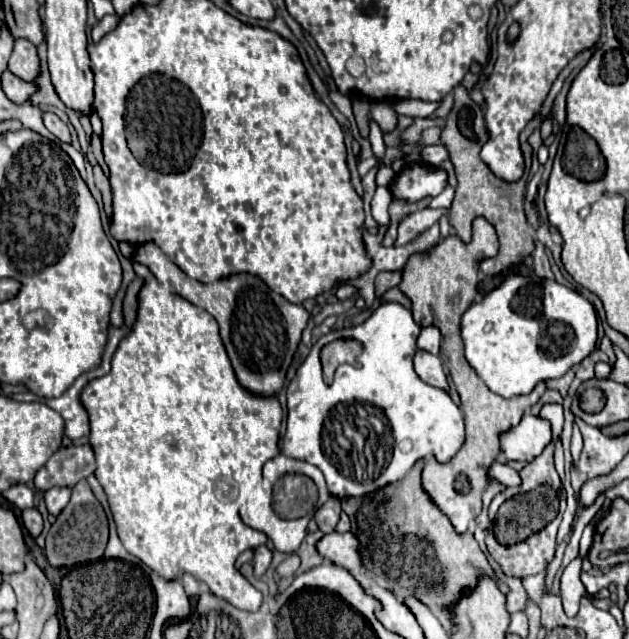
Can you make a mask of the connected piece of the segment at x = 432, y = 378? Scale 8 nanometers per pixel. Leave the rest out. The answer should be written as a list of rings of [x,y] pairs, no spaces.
[[[417,351],[415,359],[413,359],[413,365],[415,365],[415,373],[419,375],[421,381],[425,381],[425,383],[429,383],[433,387],[439,387],[443,391],[449,391],[447,375],[445,375],[443,363],[441,363],[441,359],[437,355]]]

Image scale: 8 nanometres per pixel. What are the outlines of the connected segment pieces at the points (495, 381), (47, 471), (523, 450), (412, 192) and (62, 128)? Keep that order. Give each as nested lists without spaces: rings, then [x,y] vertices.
[[[509,275],[497,289],[487,293],[481,303],[473,303],[463,313],[461,337],[465,343],[465,357],[483,383],[501,397],[515,397],[531,393],[539,381],[563,377],[573,365],[581,363],[595,349],[597,317],[591,301],[557,281],[537,275]]]
[[[89,443],[85,445],[69,445],[59,449],[57,453],[51,455],[51,459],[45,463],[45,467],[41,467],[35,475],[35,487],[41,491],[47,491],[49,487],[55,485],[69,485],[73,487],[79,479],[85,479],[87,475],[91,475],[95,471],[95,453],[93,447]]]
[[[525,413],[521,423],[513,431],[501,435],[503,457],[507,461],[529,463],[537,455],[541,455],[541,451],[551,443],[551,439],[553,431],[549,427],[549,421]]]
[[[421,161],[405,163],[405,167],[393,177],[389,191],[393,199],[405,199],[417,203],[425,197],[437,197],[447,187],[447,171],[435,169]]]
[[[43,113],[43,123],[45,123],[45,127],[47,127],[57,139],[61,139],[63,143],[71,143],[69,127],[67,127],[57,115],[53,115],[53,113]]]

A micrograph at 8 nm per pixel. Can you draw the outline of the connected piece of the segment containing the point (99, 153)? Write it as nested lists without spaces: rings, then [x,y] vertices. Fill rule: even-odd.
[[[93,134],[91,137],[90,147],[91,147],[92,153],[95,155],[97,163],[102,168],[106,177],[109,178],[109,169],[108,169],[108,166],[106,165],[106,163],[104,161],[101,139],[99,137],[97,137],[97,135],[95,135],[95,134]]]

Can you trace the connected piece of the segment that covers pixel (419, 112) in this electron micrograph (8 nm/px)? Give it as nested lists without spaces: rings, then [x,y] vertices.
[[[405,99],[405,101],[397,101],[393,103],[393,109],[399,115],[407,115],[407,117],[431,117],[435,113],[435,109],[439,107],[439,101],[413,101],[413,99]]]

